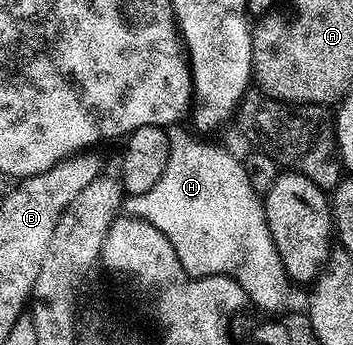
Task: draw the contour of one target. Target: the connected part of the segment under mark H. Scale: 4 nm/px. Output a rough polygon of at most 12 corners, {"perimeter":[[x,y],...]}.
{"perimeter":[[168,130],[170,158],[123,209],[193,279],[265,315],[307,293],[275,251],[242,158]]}

